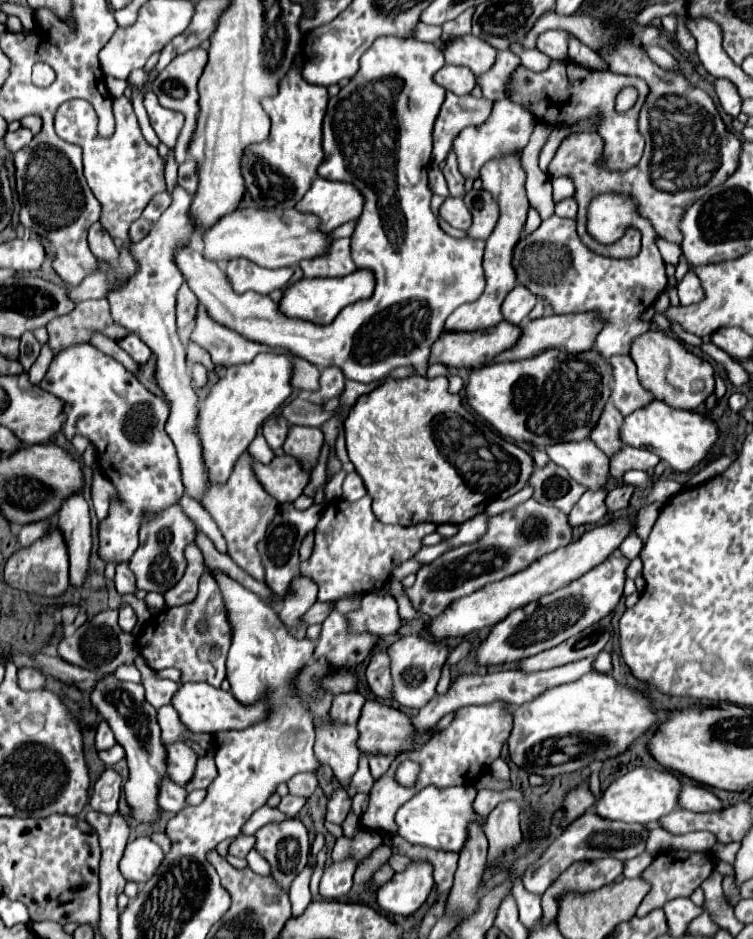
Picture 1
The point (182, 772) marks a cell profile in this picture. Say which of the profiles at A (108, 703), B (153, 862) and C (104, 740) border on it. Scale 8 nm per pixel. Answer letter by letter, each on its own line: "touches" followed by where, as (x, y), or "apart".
A: touches (167, 761)
B: apart
C: apart

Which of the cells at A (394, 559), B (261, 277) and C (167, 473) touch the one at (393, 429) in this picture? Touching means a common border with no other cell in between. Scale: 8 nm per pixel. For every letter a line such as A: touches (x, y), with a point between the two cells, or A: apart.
A: touches (393, 523)
B: apart
C: apart

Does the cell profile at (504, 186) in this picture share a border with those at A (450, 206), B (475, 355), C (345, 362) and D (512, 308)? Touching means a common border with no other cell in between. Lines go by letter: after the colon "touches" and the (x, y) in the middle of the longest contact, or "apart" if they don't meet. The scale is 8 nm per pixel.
A: apart
B: touches (474, 330)
C: touches (480, 294)
D: touches (504, 300)

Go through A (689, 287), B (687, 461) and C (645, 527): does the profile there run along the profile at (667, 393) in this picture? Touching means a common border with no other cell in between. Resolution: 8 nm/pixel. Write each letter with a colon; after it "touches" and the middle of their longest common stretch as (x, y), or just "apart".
A: apart
B: touches (672, 406)
C: apart

